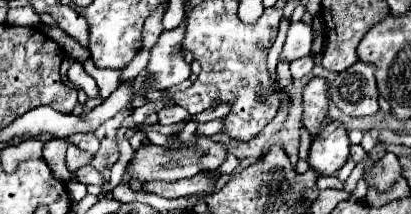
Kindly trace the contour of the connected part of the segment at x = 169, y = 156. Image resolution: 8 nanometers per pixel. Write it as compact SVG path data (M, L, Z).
M173 134L177 138L177 144L181 148L165 148L165 146L141 146L137 152L135 152L135 158L131 160L131 170L133 170L133 180L143 180L143 182L149 182L149 180L167 180L167 182L173 182L173 180L181 180L181 178L191 178L195 174L201 172L201 168L209 168L209 170L217 170L221 166L221 162L225 160L225 148L221 144L215 144L211 138L207 136L197 136L197 144L199 148L197 150L191 150L187 148L187 144L179 142L179 136Z

